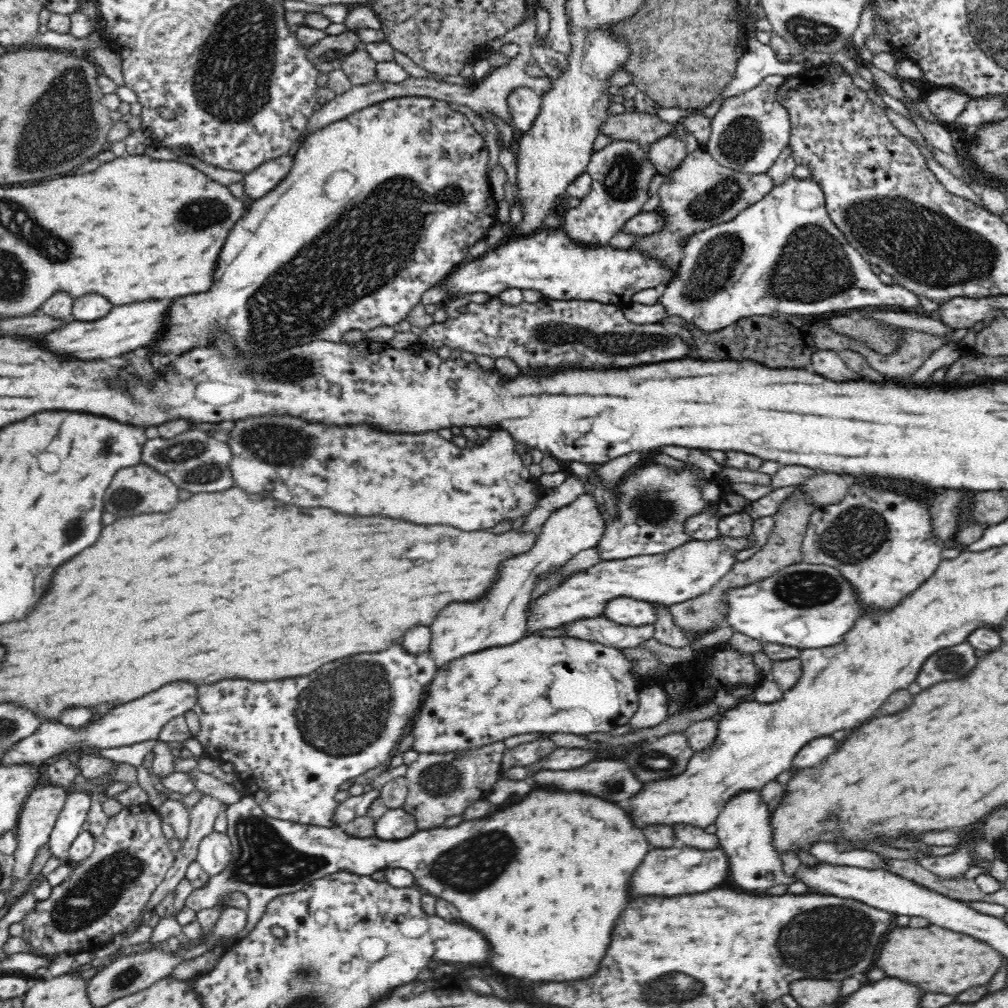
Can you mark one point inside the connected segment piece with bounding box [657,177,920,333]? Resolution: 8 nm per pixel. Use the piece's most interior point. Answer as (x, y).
(783, 255)

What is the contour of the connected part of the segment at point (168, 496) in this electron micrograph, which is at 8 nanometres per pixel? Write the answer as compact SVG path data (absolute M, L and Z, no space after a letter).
M136 464L132 468L124 468L113 476L104 494L104 510L114 514L116 518L126 518L130 514L154 514L154 512L170 512L178 504L178 487L168 477L158 473L146 464Z

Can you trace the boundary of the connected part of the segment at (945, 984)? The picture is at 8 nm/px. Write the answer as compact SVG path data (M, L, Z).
M938 926L894 928L888 934L888 940L884 942L884 948L880 950L878 960L876 960L878 968L882 968L886 976L910 982L910 984L922 988L924 992L938 992L938 994L960 994L972 986L986 984L992 980L996 970L1002 966L1002 962L1004 962L1004 958L992 946L988 946L988 944L984 944L972 936L956 934L956 932L950 932L946 928L938 928Z

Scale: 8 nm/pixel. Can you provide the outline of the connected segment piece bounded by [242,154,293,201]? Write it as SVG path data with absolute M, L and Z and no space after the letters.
M288 154L265 162L256 170L244 175L244 194L254 201L262 198L288 175L292 166L293 160Z

